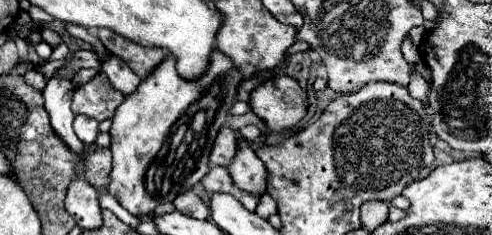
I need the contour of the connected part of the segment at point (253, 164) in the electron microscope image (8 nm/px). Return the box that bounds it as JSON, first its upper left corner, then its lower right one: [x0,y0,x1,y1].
[228,139,266,197]

